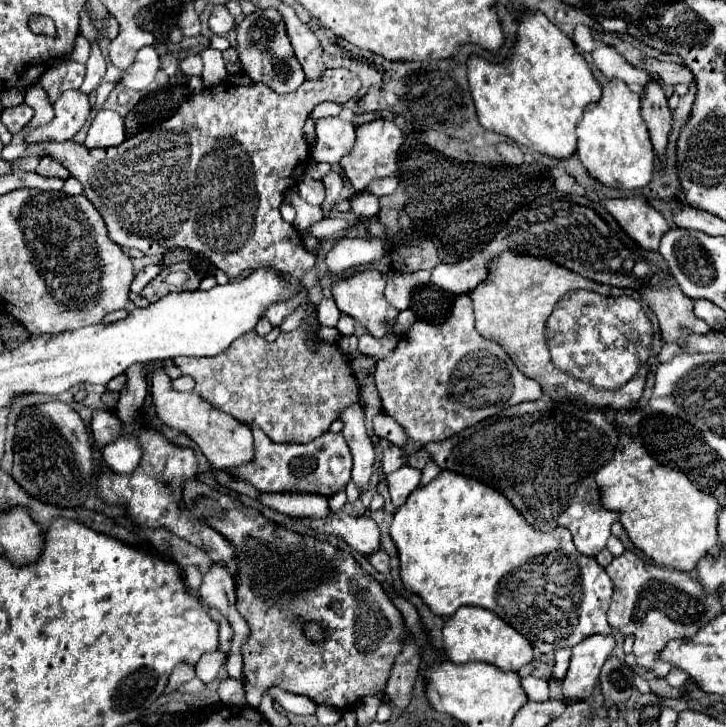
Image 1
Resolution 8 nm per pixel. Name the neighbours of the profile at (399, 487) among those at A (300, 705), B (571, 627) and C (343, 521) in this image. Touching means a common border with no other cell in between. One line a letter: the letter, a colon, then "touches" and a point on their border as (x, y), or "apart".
A: apart
B: touches (407, 497)
C: apart

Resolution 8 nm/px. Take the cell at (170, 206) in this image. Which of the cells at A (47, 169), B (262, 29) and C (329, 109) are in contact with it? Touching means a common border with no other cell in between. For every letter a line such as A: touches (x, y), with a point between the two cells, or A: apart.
A: touches (60, 162)
B: touches (276, 91)
C: touches (325, 101)

